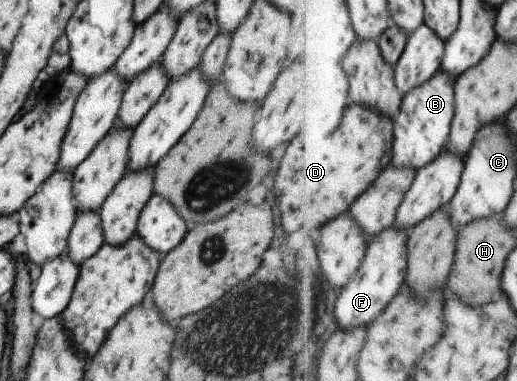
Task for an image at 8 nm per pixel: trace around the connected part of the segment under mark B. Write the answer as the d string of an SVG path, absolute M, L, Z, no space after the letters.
M445 70L442 73L437 73L429 82L411 90L404 97L401 109L393 115L394 124L394 158L391 164L397 167L411 166L418 171L425 166L428 166L432 161L440 157L447 147L452 135L452 125L456 117L456 81L459 77L448 74Z

